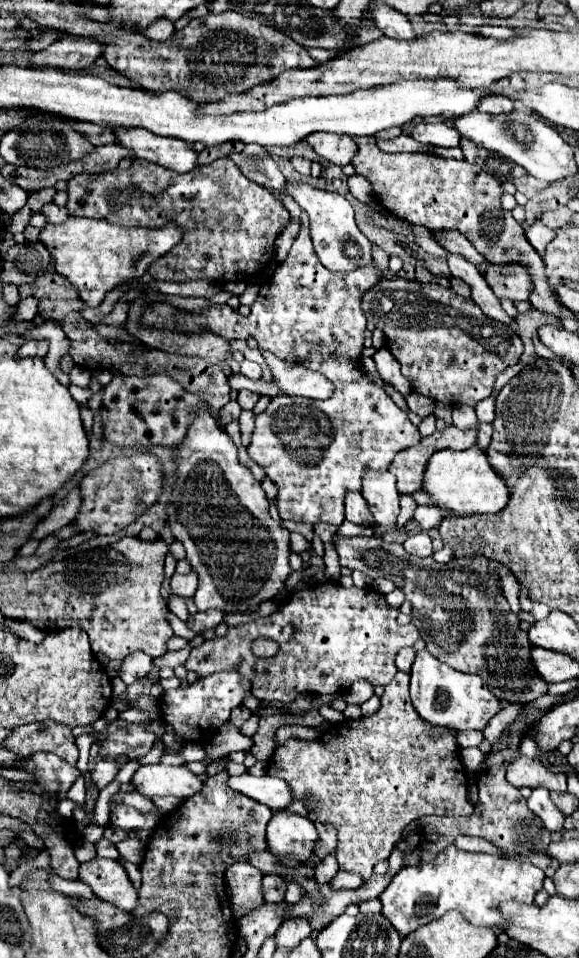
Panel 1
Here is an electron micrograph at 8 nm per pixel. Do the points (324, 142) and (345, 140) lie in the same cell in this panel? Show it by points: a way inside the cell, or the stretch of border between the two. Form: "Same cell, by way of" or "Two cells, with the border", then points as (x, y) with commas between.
Same cell, by way of (339, 155)

